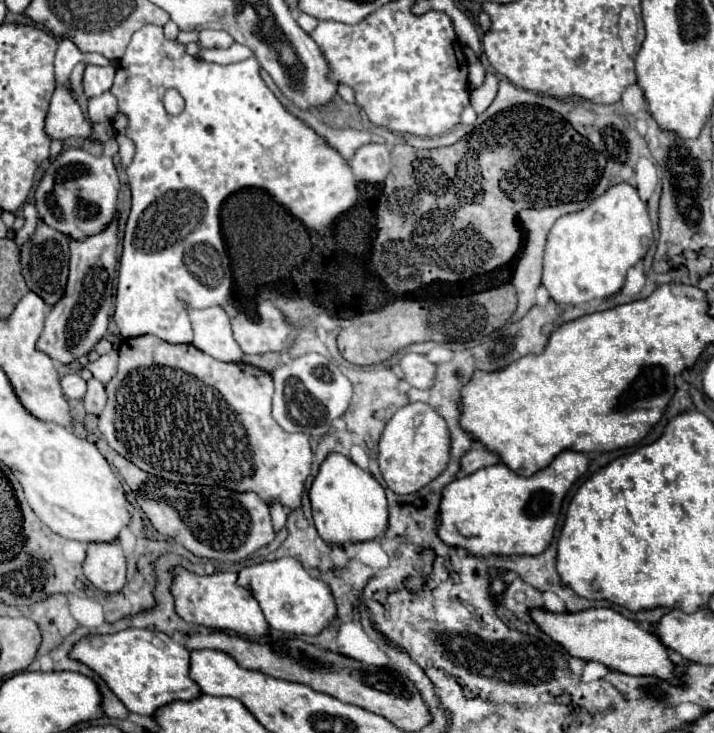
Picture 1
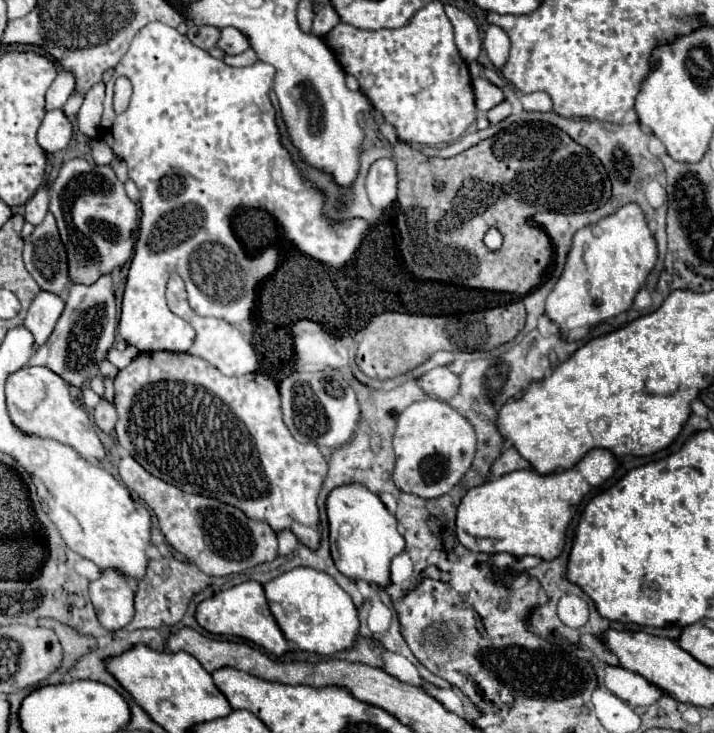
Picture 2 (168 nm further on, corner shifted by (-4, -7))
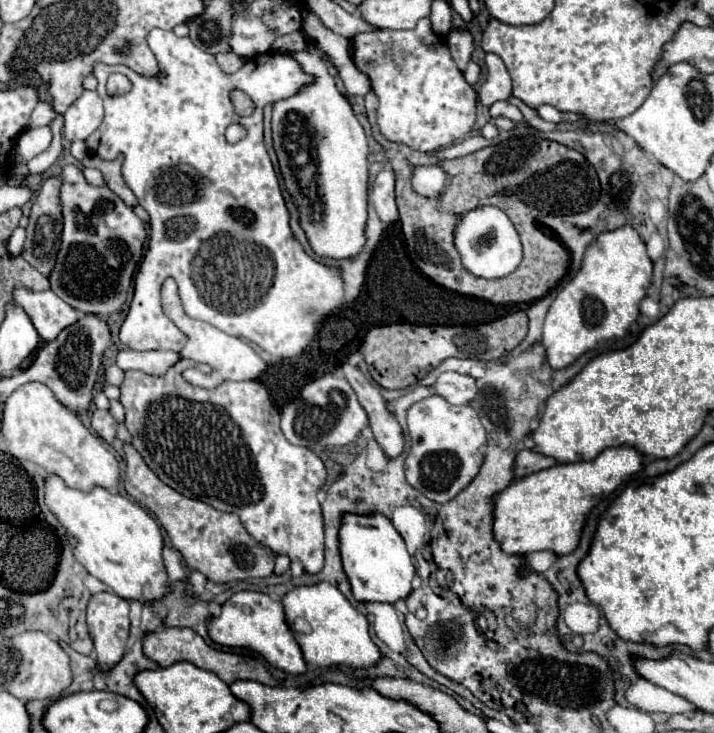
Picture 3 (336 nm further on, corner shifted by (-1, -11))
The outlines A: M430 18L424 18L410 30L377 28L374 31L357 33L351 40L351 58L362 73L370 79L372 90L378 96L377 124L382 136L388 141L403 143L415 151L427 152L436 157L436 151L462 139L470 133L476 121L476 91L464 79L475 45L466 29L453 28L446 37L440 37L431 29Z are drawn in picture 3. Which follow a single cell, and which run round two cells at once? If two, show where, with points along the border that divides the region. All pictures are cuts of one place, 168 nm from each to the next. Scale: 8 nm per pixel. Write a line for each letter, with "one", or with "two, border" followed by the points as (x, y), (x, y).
A: two, border (445, 37), (445, 43), (451, 59), (463, 74)

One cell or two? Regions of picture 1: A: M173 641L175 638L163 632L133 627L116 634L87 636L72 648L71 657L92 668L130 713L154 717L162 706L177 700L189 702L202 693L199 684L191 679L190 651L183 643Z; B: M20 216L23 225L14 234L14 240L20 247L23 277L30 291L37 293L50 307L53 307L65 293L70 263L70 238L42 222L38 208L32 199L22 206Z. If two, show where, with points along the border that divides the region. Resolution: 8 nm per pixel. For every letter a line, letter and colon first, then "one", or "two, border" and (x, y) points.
A: one
B: two, border (41, 220), (31, 234), (20, 247)

